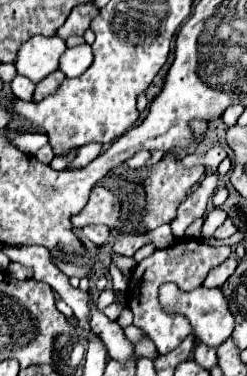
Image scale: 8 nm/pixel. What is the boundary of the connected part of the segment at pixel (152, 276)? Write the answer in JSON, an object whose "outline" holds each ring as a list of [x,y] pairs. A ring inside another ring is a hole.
{"outline":[[[181,238],[175,244],[163,248],[163,250],[155,250],[149,258],[145,258],[141,264],[135,266],[131,278],[129,278],[129,308],[135,314],[135,326],[139,326],[141,330],[145,330],[145,334],[153,340],[153,344],[157,346],[159,354],[167,354],[171,350],[175,350],[189,334],[191,334],[191,326],[189,322],[175,322],[177,318],[173,316],[165,316],[159,300],[157,300],[157,290],[159,284],[163,282],[175,282],[179,288],[183,290],[195,290],[199,286],[203,286],[203,280],[207,276],[207,272],[225,262],[231,254],[231,246],[211,246],[205,244],[201,240],[187,240]]]}

